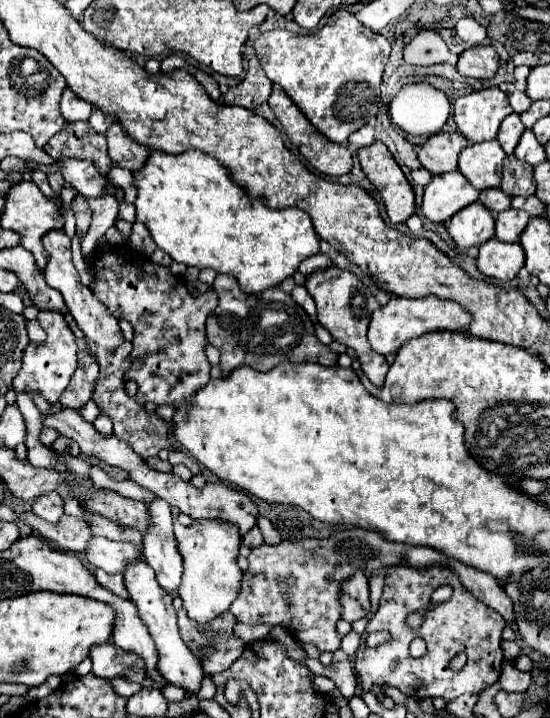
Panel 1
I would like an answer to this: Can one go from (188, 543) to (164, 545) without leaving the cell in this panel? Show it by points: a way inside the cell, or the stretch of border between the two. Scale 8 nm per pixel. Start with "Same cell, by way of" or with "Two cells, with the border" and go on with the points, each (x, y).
Two cells, with the border (174, 522), (174, 538), (177, 542), (177, 549), (179, 550), (181, 557), (183, 558), (183, 576), (181, 586), (179, 587), (177, 595)

